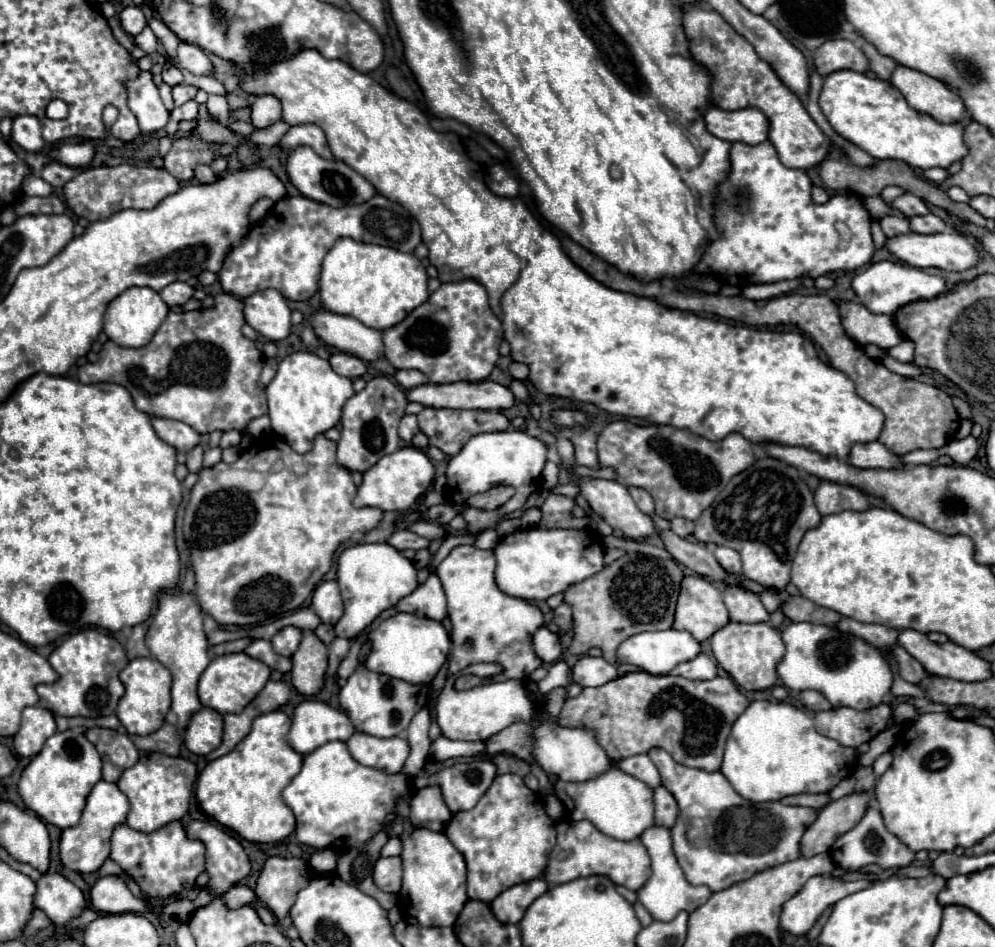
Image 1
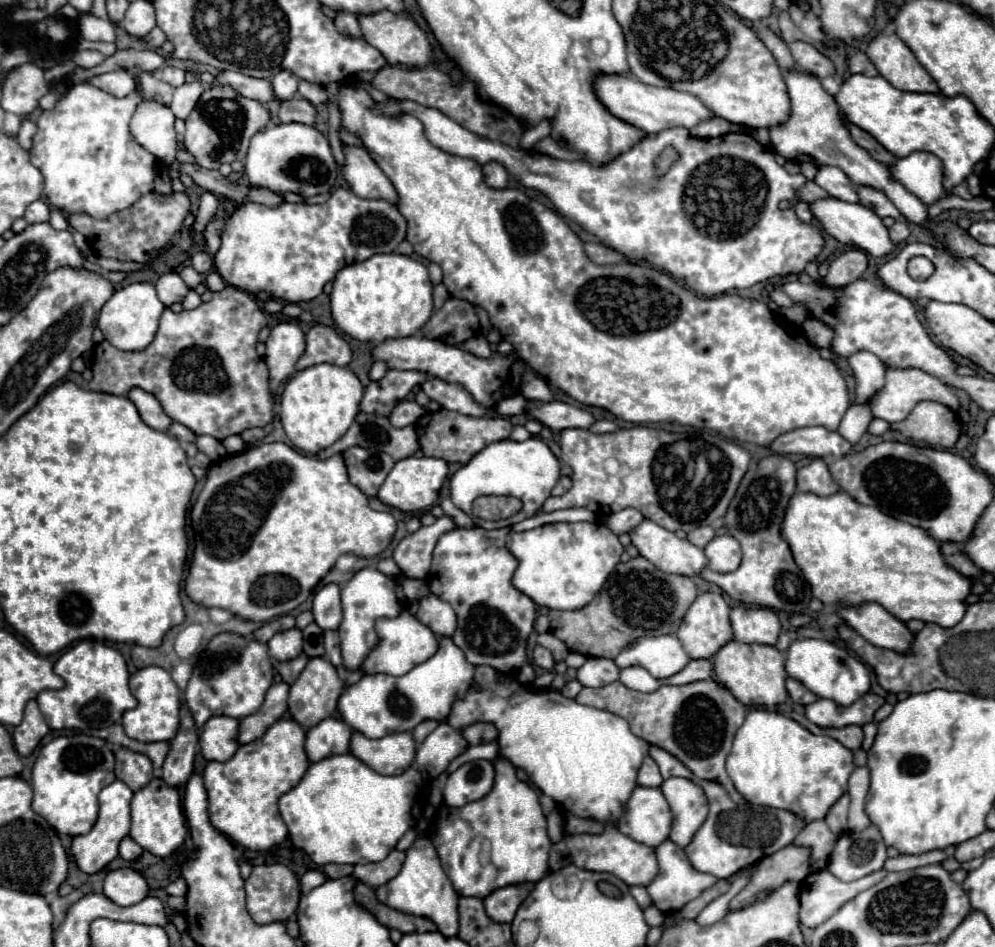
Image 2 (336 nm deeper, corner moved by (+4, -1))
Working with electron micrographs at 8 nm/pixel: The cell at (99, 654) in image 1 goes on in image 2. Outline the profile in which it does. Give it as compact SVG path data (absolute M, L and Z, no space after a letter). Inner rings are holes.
M86 639L86 641L78 641L74 643L54 665L54 671L66 681L66 687L60 689L60 691L42 691L36 701L40 705L40 711L42 715L46 717L46 723L50 729L80 729L80 731L86 731L86 729L106 729L114 723L120 723L122 721L122 715L130 709L136 707L136 699L134 695L130 693L128 689L128 667L126 667L126 661L124 657L100 643L100 641L92 641L92 639Z

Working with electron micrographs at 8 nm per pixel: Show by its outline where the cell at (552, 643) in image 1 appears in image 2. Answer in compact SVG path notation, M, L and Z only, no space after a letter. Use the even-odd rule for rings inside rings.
M536 647L534 649L534 653L532 653L532 659L534 659L534 663L538 665L538 667L542 667L542 669L546 669L546 671L552 671L554 669L554 659L552 659L552 653L546 649L546 647Z

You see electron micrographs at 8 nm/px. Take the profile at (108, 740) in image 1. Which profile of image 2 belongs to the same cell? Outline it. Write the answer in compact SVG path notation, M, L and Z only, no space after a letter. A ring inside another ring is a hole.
M120 747L116 751L116 777L124 781L132 791L140 791L154 779L152 761L142 757L142 753Z

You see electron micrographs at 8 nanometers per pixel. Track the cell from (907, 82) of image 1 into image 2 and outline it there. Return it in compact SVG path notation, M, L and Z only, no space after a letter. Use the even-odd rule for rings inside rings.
M878 33L864 53L878 73L896 89L912 93L938 93L936 81L926 73L896 33Z

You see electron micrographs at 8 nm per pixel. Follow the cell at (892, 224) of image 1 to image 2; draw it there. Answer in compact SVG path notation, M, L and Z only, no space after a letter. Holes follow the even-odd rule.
M822 165L818 167L818 173L814 177L814 181L832 197L842 199L842 201L850 201L856 203L858 195L854 193L854 185L852 181L838 169L838 167L830 167L830 165Z

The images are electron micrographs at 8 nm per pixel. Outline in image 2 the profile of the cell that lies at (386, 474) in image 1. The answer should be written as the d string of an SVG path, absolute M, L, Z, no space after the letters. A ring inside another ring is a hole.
M406 457L400 459L394 469L388 473L386 481L382 483L380 491L378 491L378 499L386 505L394 505L406 513L412 511L422 511L428 509L430 505L436 503L438 499L438 491L444 485L444 481L448 479L448 463L442 459L434 459L434 457Z

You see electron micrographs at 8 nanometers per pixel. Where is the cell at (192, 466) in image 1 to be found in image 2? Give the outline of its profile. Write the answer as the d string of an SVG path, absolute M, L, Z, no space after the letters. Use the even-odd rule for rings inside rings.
M176 421L168 427L166 433L172 435L172 437L176 437L176 439L180 439L180 441L184 441L184 443L188 443L188 441L196 441L196 435L194 435L186 425L176 423Z

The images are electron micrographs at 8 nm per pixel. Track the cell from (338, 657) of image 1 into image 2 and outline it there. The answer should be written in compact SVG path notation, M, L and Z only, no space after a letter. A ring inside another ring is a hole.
M324 631L324 649L326 649L326 655L324 655L324 657L326 657L332 665L342 665L338 631Z

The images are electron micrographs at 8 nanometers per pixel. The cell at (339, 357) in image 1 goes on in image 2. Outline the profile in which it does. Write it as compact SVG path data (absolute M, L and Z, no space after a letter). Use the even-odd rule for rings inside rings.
M314 325L306 335L306 353L296 363L296 369L302 371L320 363L346 367L350 359L352 359L350 345L332 327Z

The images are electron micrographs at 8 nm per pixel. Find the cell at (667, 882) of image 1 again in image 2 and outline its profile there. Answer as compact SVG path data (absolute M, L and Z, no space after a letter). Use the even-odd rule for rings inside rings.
M670 839L664 841L662 845L658 845L658 849L656 849L656 857L658 857L660 871L658 871L656 879L654 879L646 889L648 889L650 897L652 897L652 903L654 903L660 911L664 911L664 913L680 911L688 901L696 899L704 889L712 887L712 885L718 881L714 875L708 875L708 873L700 873L700 871L696 871L696 869L690 865L690 861L688 861L684 849L678 847L678 845L674 845Z

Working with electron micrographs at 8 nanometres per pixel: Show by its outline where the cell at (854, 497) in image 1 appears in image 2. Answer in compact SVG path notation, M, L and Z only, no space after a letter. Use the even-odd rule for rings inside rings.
M812 459L808 465L798 469L796 489L808 491L814 495L832 495L832 493L840 491L840 487L834 483L834 479L828 471L828 463L824 459Z

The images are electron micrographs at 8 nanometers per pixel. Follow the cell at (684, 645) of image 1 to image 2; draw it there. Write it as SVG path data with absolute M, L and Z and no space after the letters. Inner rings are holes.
M662 635L662 637L642 637L628 645L614 663L624 669L632 665L640 665L650 671L656 679L672 677L674 673L682 671L688 665L690 657L686 655L682 643L676 635Z

